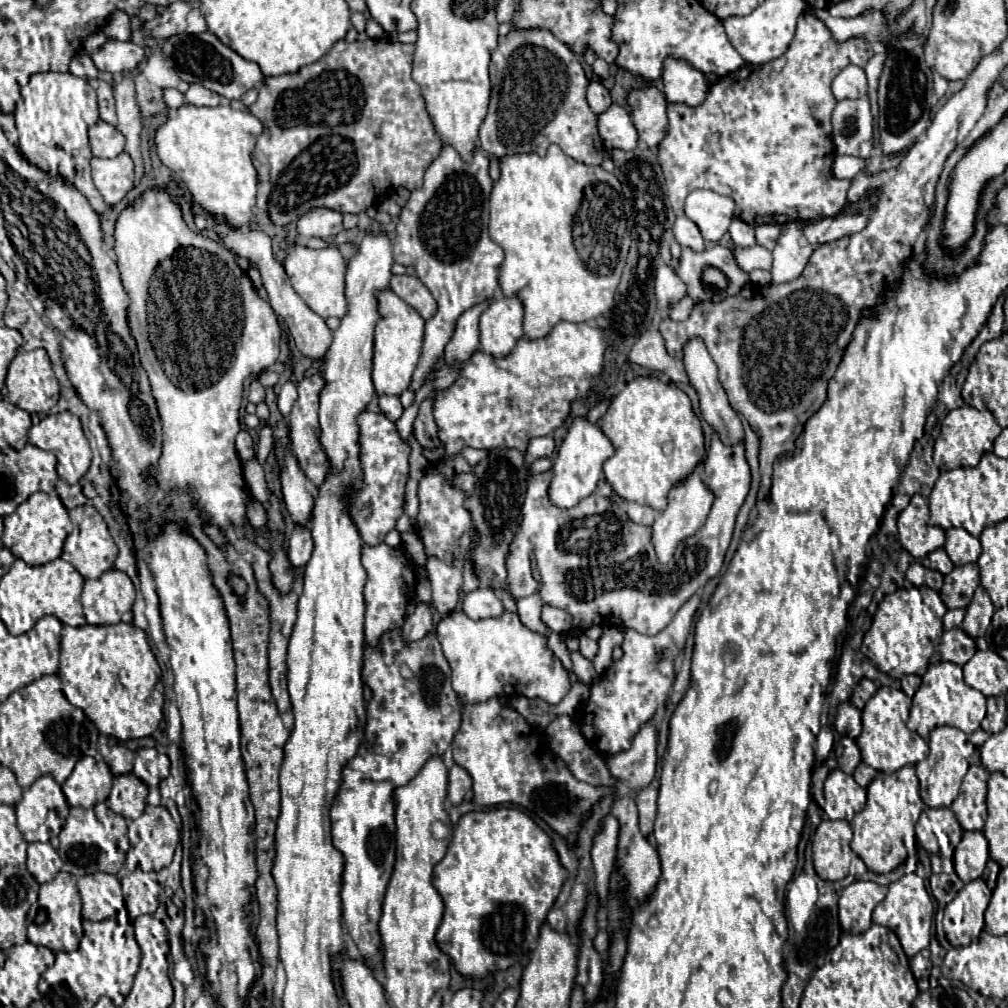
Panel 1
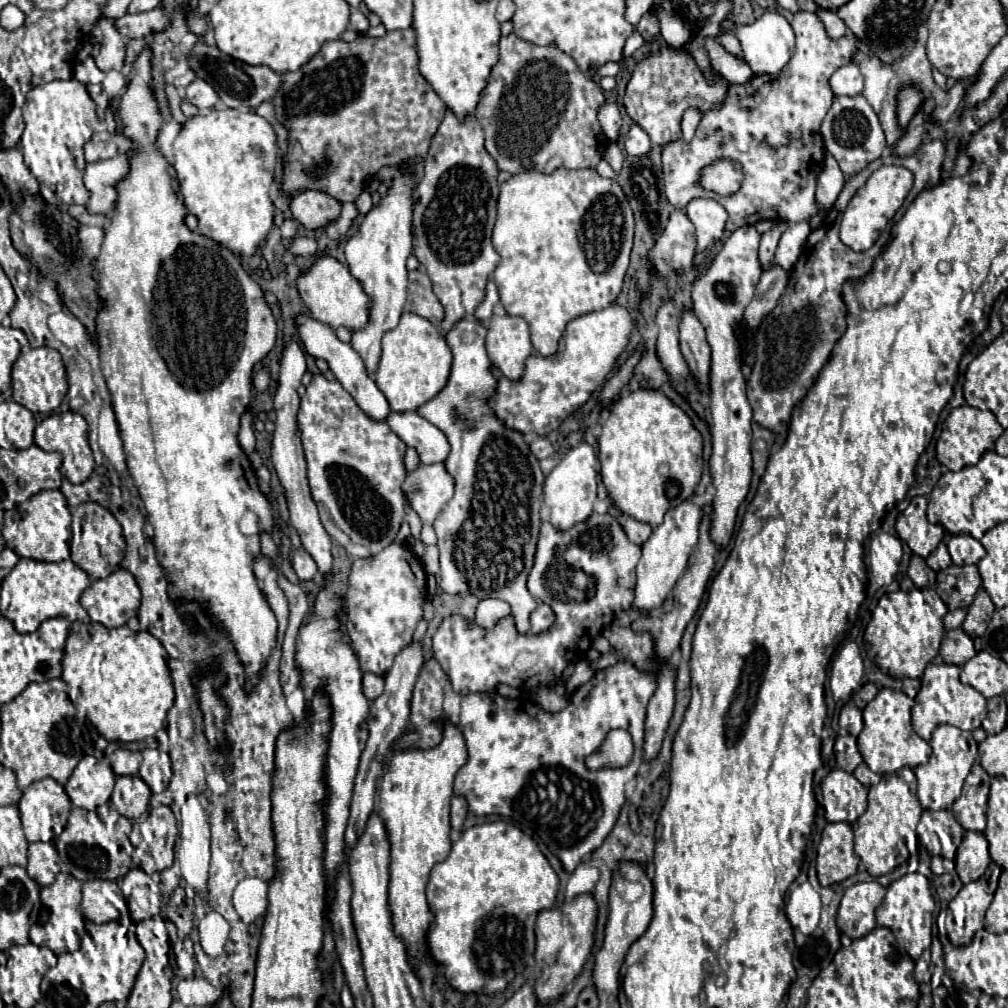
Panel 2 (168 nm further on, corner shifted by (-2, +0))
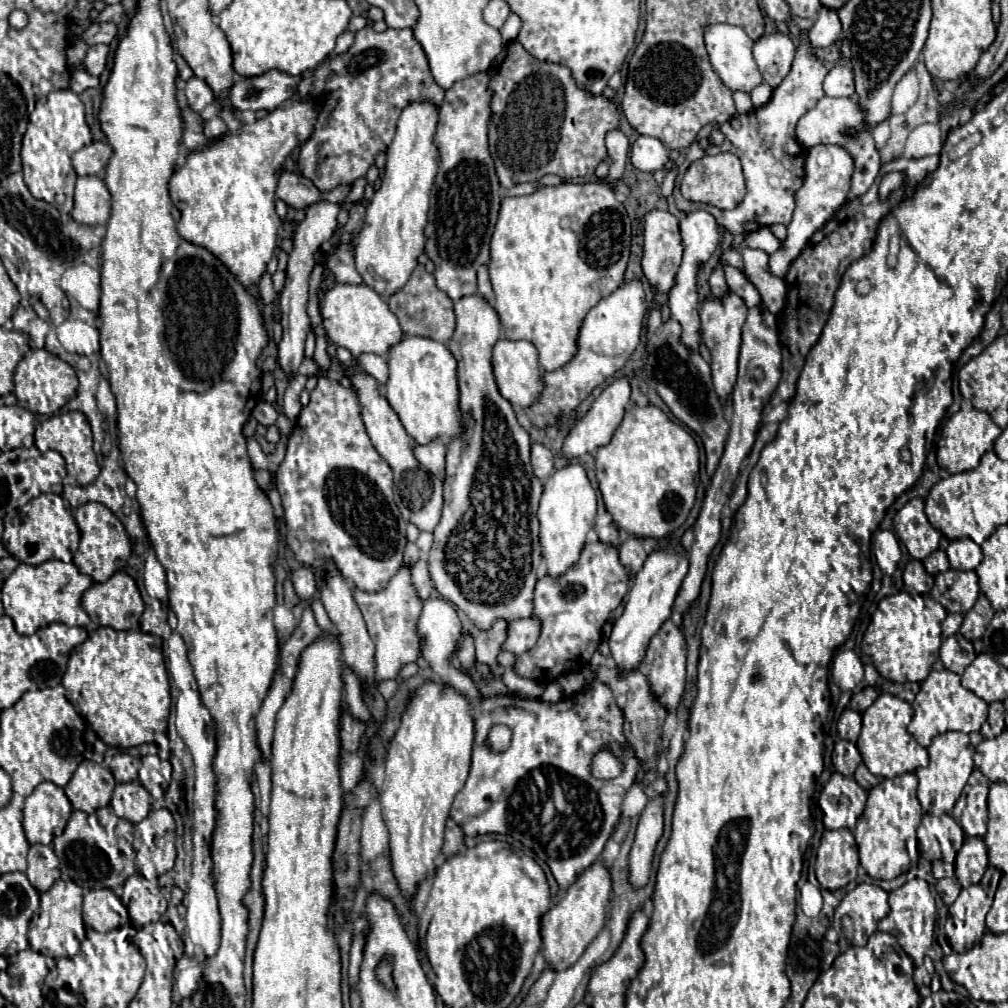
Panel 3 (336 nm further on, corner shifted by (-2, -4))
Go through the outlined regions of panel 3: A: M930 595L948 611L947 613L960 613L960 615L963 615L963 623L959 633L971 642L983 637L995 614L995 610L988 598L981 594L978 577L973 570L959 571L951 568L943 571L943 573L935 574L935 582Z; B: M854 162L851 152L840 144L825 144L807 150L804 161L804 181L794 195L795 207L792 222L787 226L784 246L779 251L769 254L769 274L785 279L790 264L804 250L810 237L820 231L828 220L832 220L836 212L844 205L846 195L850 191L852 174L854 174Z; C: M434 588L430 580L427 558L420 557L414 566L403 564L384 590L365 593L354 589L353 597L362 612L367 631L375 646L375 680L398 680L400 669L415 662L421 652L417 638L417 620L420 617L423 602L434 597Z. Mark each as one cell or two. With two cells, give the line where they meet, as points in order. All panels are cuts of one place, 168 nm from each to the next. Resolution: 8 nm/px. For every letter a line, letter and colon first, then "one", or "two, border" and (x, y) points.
A: two, border (980, 594), (975, 598), (971, 609), (963, 616)
B: one
C: two, border (410, 567), (411, 585), (415, 590), (415, 594), (423, 601)

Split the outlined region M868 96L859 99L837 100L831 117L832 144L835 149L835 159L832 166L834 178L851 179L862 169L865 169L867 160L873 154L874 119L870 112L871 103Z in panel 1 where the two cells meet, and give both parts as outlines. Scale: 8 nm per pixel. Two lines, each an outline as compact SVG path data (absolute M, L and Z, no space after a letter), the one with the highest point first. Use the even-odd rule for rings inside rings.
M868 96L837 100L831 117L835 156L845 155L870 160L873 154L874 119Z
M835 156L834 164L832 166L832 173L834 178L848 178L851 179L862 169L865 169L866 160L859 157L852 156Z

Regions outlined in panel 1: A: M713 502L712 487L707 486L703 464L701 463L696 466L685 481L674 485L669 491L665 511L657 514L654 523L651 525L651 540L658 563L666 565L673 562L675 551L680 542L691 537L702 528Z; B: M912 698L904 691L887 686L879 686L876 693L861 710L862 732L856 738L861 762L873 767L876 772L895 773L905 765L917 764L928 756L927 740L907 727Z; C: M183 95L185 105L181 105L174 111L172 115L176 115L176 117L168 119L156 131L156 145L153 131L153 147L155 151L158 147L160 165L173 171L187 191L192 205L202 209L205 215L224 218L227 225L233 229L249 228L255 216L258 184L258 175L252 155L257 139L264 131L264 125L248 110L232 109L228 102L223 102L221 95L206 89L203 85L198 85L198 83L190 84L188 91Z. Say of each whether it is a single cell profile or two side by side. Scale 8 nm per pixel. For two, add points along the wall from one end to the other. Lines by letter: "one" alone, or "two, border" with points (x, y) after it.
A: one
B: one
C: two, border (223, 102), (215, 106), (185, 104)

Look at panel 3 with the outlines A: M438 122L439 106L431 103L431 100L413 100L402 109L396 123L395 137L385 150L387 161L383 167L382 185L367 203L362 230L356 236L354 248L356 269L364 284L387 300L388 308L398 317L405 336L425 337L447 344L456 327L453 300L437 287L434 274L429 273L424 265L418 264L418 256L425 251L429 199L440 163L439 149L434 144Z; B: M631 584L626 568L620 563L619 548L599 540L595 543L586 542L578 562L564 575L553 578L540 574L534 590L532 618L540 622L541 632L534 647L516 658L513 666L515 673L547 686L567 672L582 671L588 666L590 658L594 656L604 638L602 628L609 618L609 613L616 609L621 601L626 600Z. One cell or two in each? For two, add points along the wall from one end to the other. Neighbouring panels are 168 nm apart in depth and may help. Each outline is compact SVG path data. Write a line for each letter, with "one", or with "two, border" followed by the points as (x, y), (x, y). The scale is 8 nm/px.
A: two, border (417, 263), (407, 281), (386, 299)
B: one

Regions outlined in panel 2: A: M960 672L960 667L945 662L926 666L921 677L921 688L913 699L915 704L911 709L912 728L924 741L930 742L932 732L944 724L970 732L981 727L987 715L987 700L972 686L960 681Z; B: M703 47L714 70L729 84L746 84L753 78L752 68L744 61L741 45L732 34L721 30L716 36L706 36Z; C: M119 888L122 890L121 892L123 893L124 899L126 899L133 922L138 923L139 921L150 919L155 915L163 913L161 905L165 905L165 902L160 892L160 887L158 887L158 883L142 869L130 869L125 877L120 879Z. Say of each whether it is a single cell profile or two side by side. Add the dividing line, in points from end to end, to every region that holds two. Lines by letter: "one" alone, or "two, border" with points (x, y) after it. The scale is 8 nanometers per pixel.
A: one
B: two, border (715, 36), (728, 50), (742, 58)
C: one

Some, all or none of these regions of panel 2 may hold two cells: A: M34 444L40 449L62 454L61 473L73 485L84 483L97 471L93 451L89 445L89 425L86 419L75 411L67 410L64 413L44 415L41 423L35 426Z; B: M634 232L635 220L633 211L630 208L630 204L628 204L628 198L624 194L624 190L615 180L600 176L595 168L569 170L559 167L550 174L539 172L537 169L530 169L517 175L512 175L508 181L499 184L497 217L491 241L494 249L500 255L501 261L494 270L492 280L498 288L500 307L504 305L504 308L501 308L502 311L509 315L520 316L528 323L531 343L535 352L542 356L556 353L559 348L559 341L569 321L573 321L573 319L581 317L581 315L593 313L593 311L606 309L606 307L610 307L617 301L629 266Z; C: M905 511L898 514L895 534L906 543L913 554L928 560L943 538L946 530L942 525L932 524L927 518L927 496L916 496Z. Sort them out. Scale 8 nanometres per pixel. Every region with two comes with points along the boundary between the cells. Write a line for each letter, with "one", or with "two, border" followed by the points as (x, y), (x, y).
A: one
B: one
C: one

